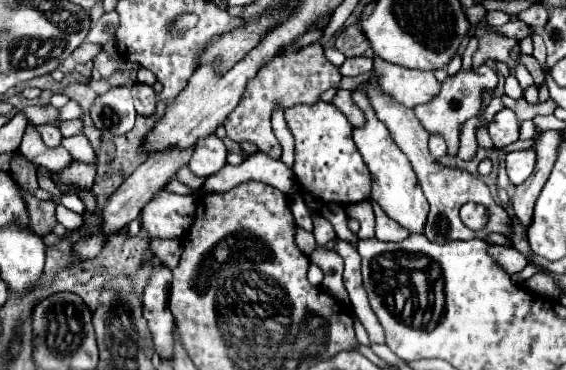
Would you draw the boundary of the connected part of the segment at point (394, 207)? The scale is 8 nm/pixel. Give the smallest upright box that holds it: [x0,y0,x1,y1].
[353,90,429,234]

